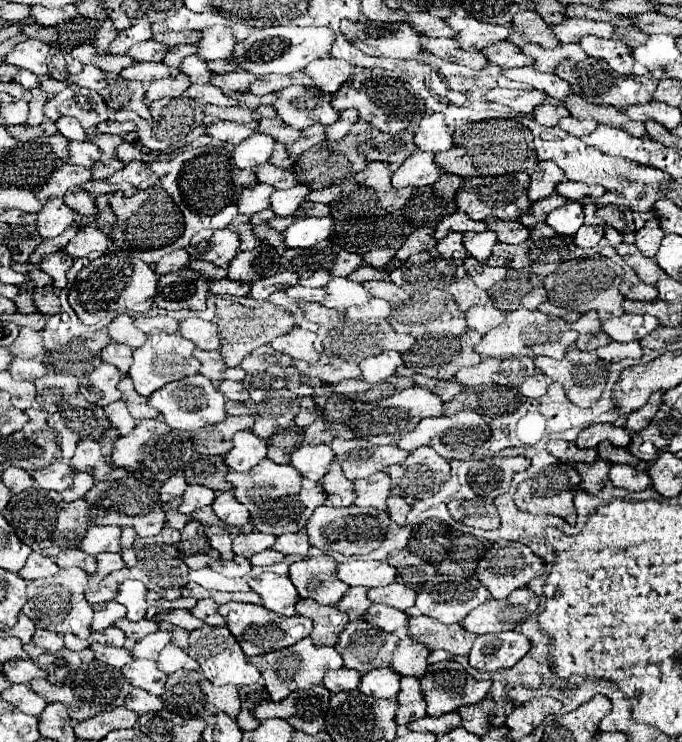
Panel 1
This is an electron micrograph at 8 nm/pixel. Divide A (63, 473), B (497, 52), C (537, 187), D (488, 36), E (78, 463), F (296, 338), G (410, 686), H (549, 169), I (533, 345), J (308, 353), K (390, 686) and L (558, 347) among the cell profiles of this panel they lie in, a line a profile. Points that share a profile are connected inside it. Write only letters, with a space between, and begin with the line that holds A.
A
B
C H
D
E
F J
G
I L
K

